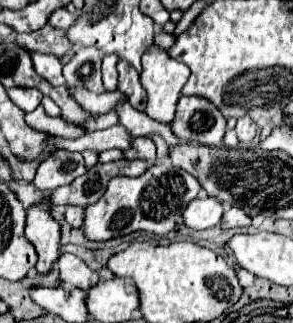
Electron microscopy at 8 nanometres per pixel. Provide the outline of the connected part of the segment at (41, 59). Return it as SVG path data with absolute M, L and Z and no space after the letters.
M32 54L32 60L34 60L34 70L44 78L48 80L52 86L60 86L64 84L64 76L62 76L62 64L56 56L52 54Z

